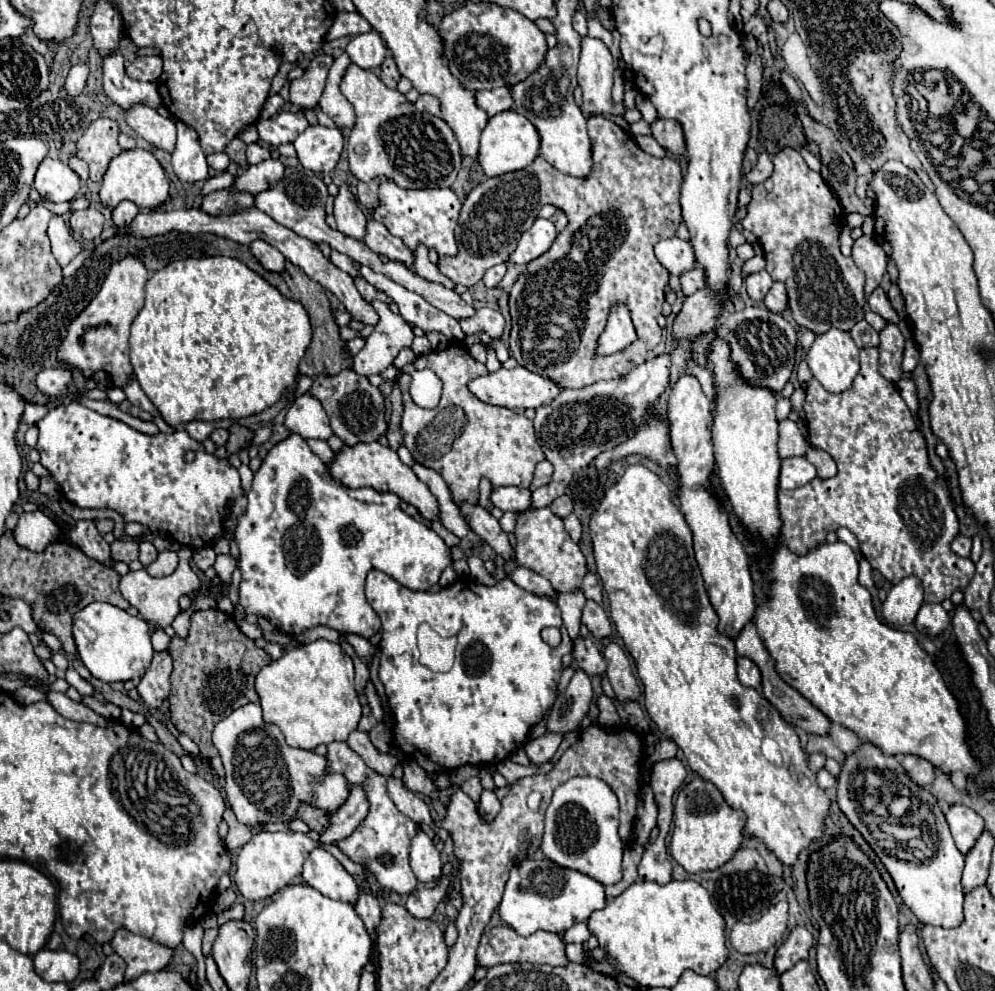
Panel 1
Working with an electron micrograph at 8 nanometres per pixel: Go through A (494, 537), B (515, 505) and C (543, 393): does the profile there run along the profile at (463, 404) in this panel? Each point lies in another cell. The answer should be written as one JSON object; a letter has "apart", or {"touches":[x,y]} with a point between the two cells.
{"A":{"touches":[467,502]},"B":{"touches":[511,485]},"C":{"touches":[487,402]}}

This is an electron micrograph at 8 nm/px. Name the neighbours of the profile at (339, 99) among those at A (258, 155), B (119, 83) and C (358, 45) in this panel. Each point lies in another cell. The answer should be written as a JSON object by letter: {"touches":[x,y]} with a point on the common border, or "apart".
{"A":"apart","B":"apart","C":{"touches":[348,56]}}

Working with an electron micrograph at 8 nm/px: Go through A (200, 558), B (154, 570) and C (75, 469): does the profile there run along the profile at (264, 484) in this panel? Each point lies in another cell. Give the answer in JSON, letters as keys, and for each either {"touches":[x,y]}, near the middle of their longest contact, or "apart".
{"A":"apart","B":"apart","C":{"touches":[240,515]}}

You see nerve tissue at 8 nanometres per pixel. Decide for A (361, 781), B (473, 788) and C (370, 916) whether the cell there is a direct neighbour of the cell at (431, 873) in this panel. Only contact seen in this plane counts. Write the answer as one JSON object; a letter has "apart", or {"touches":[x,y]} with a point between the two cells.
{"A":{"touches":[409,858]},"B":"apart","C":"apart"}

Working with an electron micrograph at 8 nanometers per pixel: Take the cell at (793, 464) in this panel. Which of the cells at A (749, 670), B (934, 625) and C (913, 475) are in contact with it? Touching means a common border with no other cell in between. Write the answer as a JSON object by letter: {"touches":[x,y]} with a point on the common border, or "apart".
{"A":"apart","B":"apart","C":{"touches":[797,486]}}

